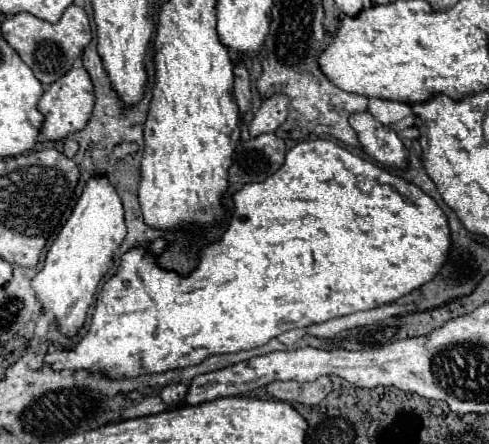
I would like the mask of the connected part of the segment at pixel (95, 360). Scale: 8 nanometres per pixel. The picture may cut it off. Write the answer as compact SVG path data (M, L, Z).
M313 139L313 141L297 143L295 147L291 147L287 151L285 163L281 165L281 169L277 173L267 177L263 183L247 183L241 191L237 191L233 195L233 203L235 203L235 211L231 215L227 231L223 233L221 241L217 241L201 251L199 267L189 277L181 277L173 271L163 271L155 263L153 255L157 255L165 249L163 239L157 239L155 243L151 243L149 253L143 247L135 247L135 249L127 251L123 255L119 271L103 285L103 291L97 297L93 323L91 323L87 335L71 351L63 351L59 345L49 345L45 361L57 371L61 371L61 369L71 369L71 371L87 369L91 373L103 371L109 377L123 379L123 377L137 377L137 375L145 375L145 373L161 373L161 371L169 371L169 369L197 365L205 357L215 355L215 353L247 351L253 347L261 347L261 345L269 343L271 339L275 339L277 335L291 331L291 329L297 329L297 327L309 327L309 325L323 323L323 321L329 321L335 317L351 315L355 311L367 311L367 309L375 309L379 305L393 303L395 299L411 293L413 289L417 289L417 287L425 285L429 279L433 279L433 275L437 275L437 271L445 263L447 251L451 247L447 217L429 195L425 195L415 185L403 181L401 177L395 177L389 171L377 167L375 163L365 161L359 155L349 153L345 147L339 147L335 141L329 141L329 139Z

